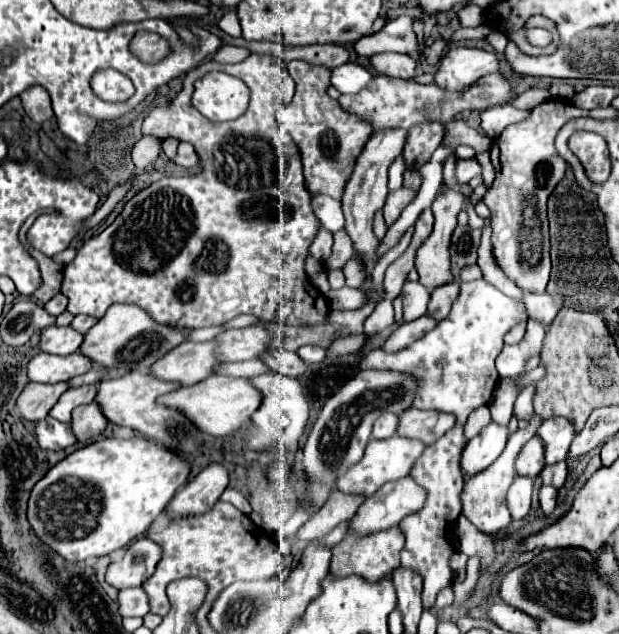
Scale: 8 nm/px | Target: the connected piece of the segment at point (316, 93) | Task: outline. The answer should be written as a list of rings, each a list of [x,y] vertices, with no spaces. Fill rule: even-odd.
[[[295,59],[287,63],[287,71],[291,73],[297,89],[293,101],[277,115],[279,127],[287,129],[287,133],[299,147],[307,191],[311,195],[329,195],[341,201],[355,161],[371,137],[369,123],[363,117],[347,113],[337,101],[327,95],[327,87],[331,85],[331,69],[327,69],[325,65],[313,65]]]

